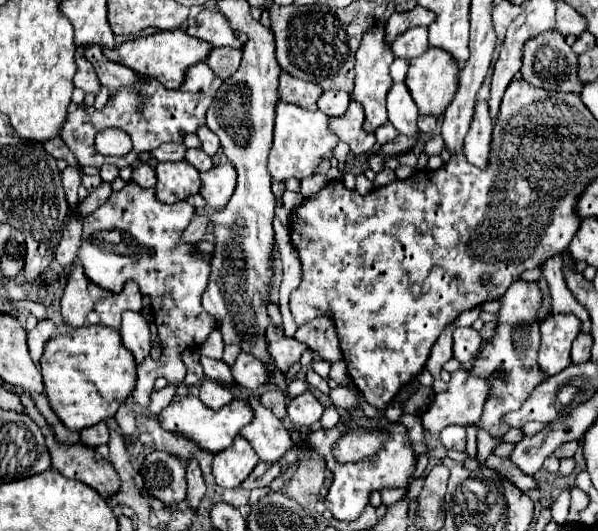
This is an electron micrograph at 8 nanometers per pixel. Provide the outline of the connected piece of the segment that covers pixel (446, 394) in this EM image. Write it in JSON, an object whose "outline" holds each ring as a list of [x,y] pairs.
{"outline":[[[457,369],[455,373],[451,373],[451,389],[435,395],[435,401],[431,403],[431,407],[421,415],[421,423],[433,435],[439,435],[439,431],[443,427],[453,425],[453,423],[475,425],[483,415],[483,407],[485,407],[485,401],[489,395],[491,395],[491,383],[487,383],[487,379],[475,377],[467,369]]]}

